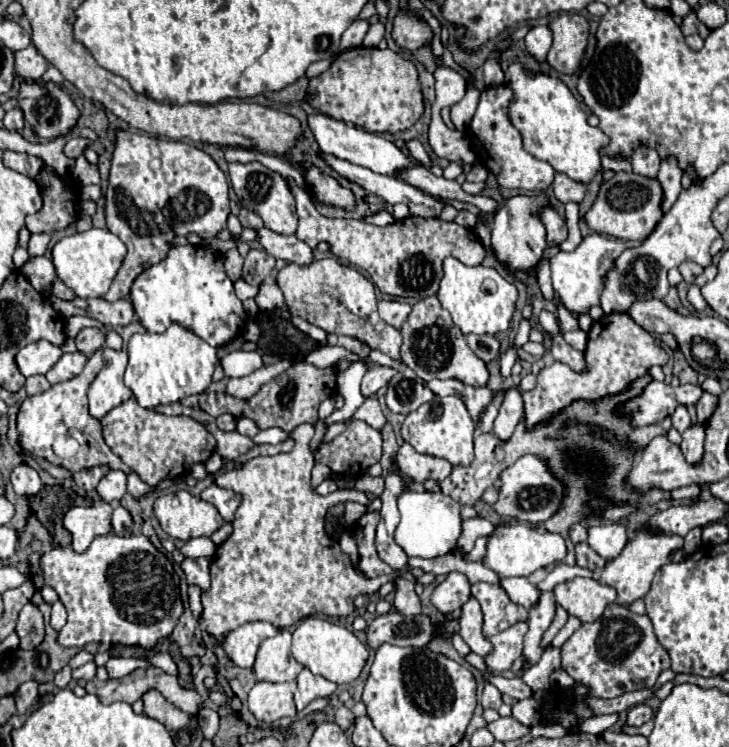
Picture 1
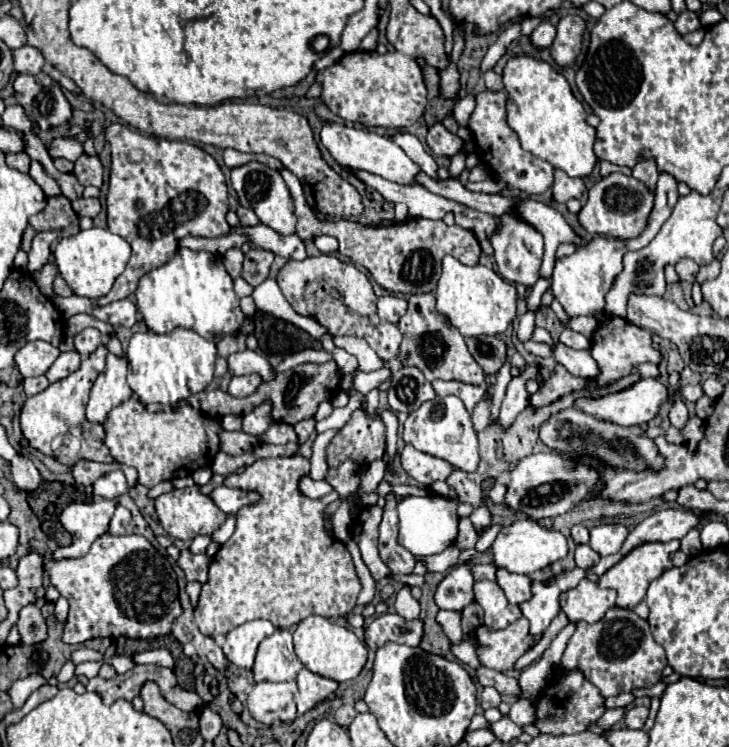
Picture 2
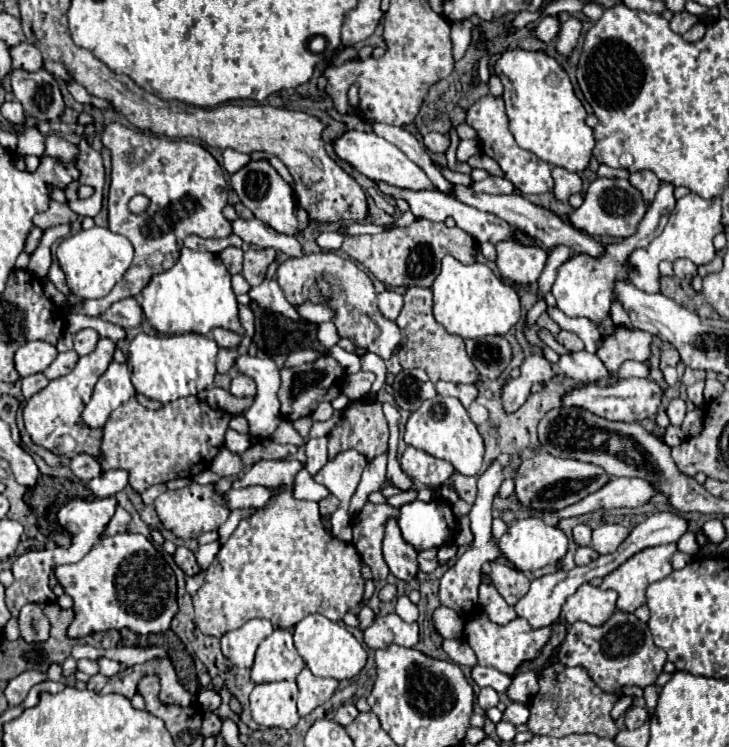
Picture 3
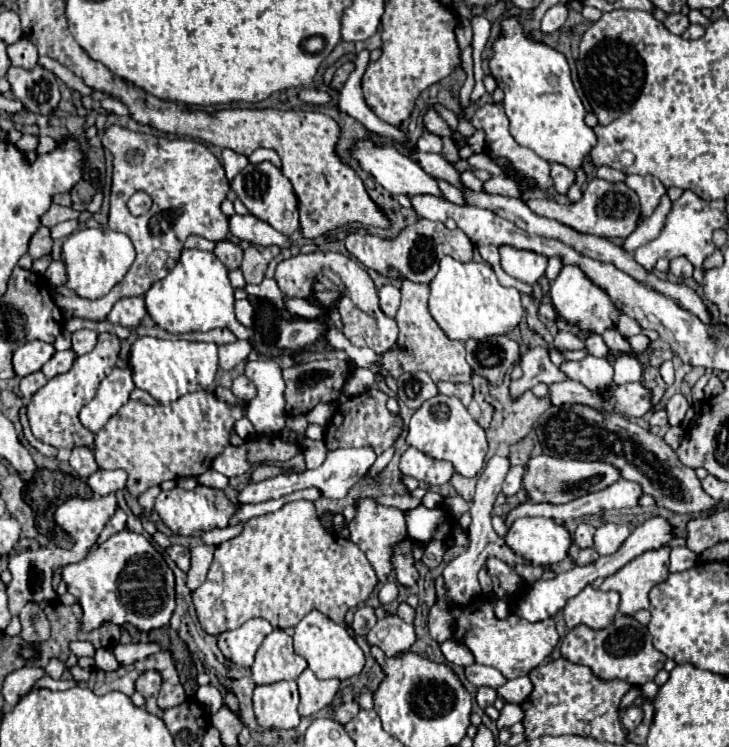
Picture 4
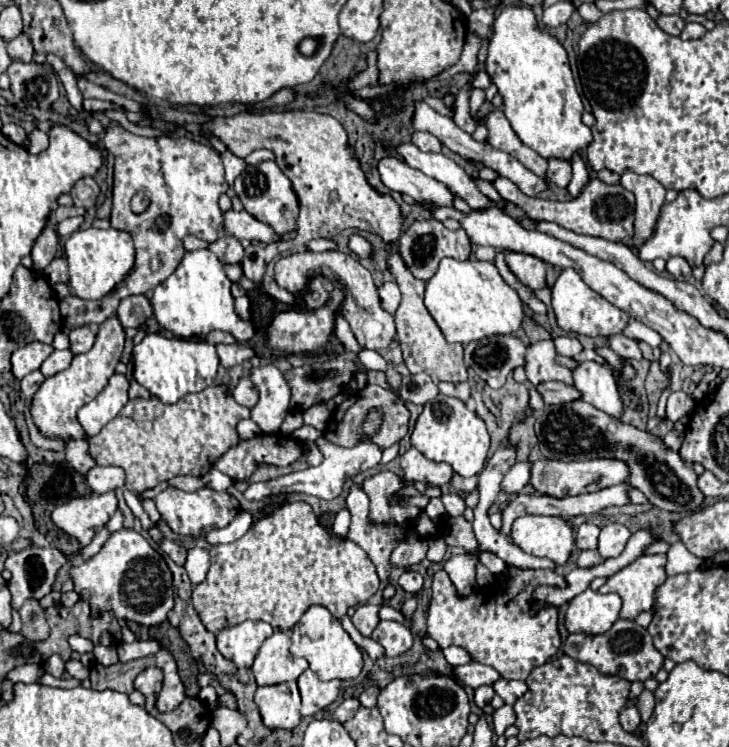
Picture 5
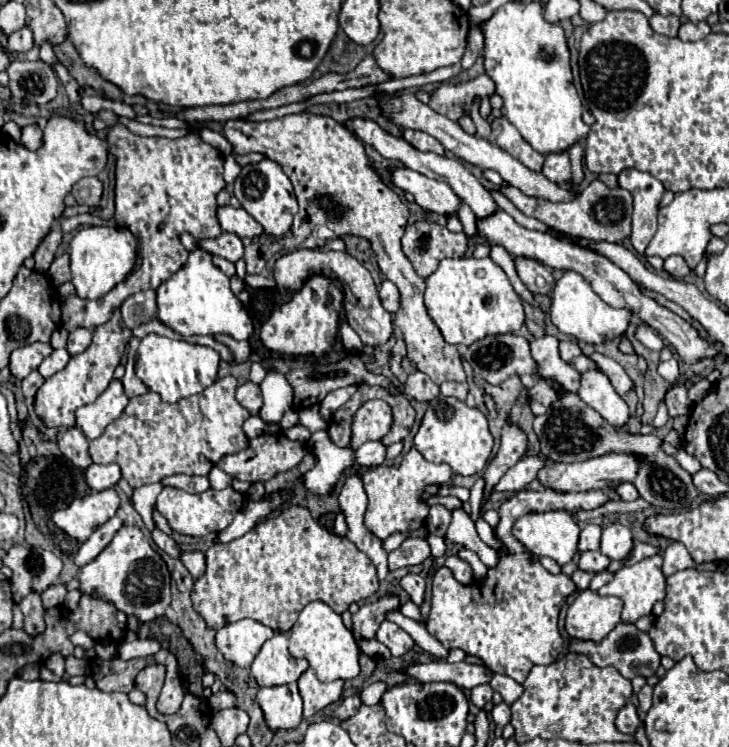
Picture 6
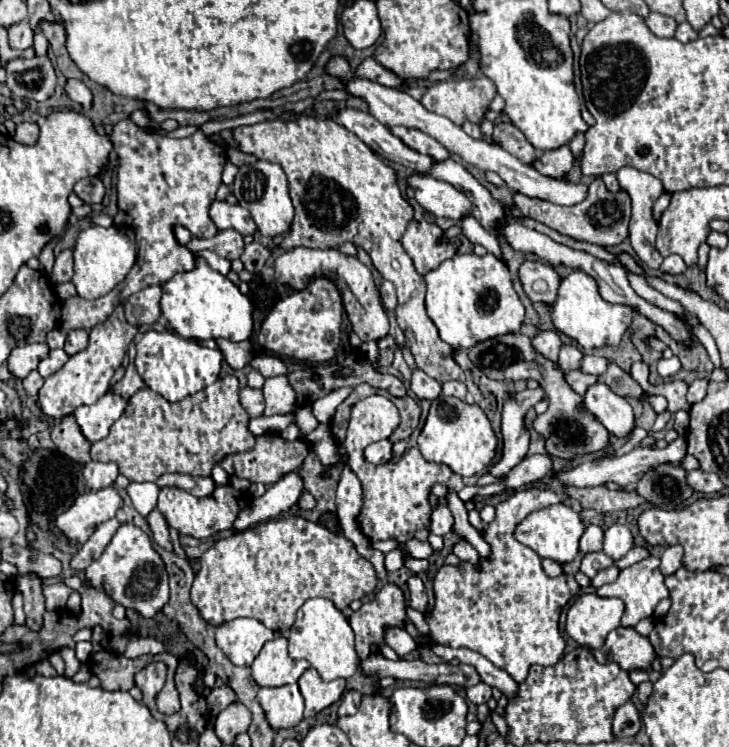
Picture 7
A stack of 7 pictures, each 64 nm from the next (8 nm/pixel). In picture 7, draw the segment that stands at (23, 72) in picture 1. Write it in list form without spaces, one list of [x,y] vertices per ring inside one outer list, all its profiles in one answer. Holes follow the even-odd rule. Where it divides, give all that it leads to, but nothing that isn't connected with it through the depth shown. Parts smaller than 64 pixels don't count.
[[[20,22],[20,24],[14,24],[12,28],[8,28],[8,38],[10,38],[10,48],[26,50],[32,46],[34,32],[28,22]]]

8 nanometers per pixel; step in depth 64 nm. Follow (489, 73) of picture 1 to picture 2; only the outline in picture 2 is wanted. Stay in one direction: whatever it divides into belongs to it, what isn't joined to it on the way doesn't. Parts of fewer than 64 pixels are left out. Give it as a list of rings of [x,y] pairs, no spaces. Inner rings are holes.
[[[494,70],[484,72],[484,80],[486,80],[486,88],[488,90],[500,90],[500,88],[504,88],[502,86],[502,74],[498,74]]]

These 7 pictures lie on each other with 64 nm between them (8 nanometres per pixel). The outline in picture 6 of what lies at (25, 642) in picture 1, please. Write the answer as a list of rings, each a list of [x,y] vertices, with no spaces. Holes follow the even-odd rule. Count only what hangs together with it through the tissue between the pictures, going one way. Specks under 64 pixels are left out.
[[[28,594],[22,604],[20,604],[20,610],[24,614],[24,632],[30,634],[30,636],[38,636],[46,630],[46,624],[44,624],[44,606],[42,606],[42,600],[38,594]]]

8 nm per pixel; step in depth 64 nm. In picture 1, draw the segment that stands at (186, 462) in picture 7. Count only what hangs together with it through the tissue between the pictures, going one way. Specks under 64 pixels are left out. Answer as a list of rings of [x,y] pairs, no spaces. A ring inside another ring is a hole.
[[[136,398],[116,406],[102,418],[102,436],[110,450],[150,486],[166,478],[172,480],[180,474],[188,474],[192,462],[206,462],[216,448],[214,436],[200,422],[188,416],[166,416],[140,408]]]

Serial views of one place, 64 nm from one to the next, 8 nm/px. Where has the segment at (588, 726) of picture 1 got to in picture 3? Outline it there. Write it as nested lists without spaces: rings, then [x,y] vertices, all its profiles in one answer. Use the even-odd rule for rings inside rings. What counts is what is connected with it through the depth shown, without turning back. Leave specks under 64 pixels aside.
[[[622,696],[622,698],[614,704],[614,708],[612,708],[612,712],[610,712],[612,720],[618,720],[630,706],[632,706],[632,698],[630,698],[630,696]]]

